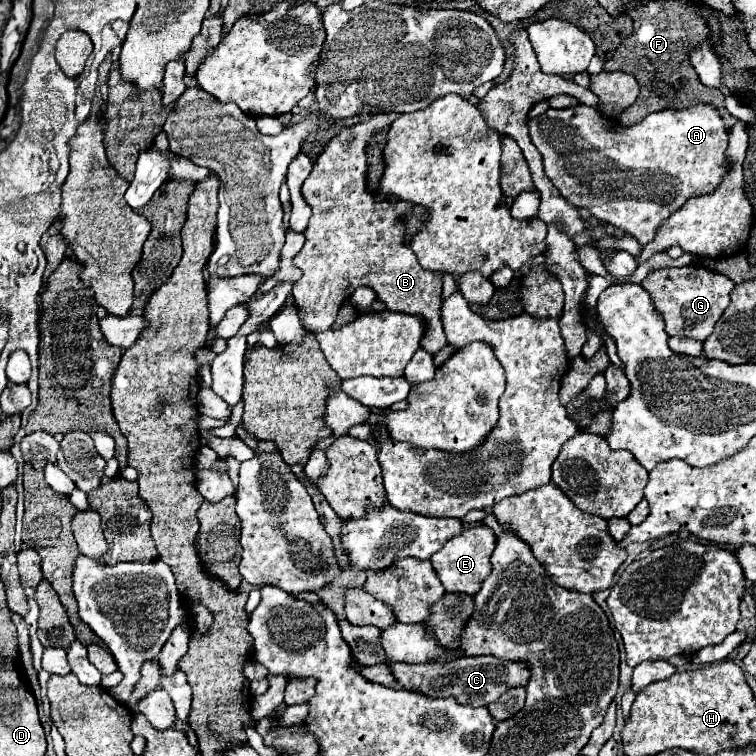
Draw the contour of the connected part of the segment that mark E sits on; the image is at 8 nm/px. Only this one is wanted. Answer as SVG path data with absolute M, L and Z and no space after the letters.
M484 524L468 528L468 530L464 530L464 534L448 540L442 546L442 550L438 550L430 558L442 586L446 588L446 592L464 592L464 594L474 596L480 590L484 578L492 572L490 556L494 552L494 546L496 546L496 538L494 538L492 530L488 526L484 526Z

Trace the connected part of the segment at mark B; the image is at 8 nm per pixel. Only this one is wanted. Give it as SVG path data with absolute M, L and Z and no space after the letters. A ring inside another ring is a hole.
M378 114L372 116L366 122L358 122L354 126L344 128L334 140L332 144L326 146L324 154L320 154L320 158L316 160L310 176L306 178L304 186L302 186L302 194L304 200L308 202L308 206L312 208L312 218L308 222L308 228L304 232L306 236L306 244L304 248L294 256L294 264L304 272L302 278L294 284L292 288L292 296L296 300L298 306L302 306L302 318L308 326L310 332L322 332L328 330L334 320L336 314L342 306L342 300L350 298L352 292L358 286L368 286L372 288L378 298L386 304L388 310L392 312L404 312L404 314L418 314L424 322L426 322L426 330L424 336L420 340L420 346L432 354L436 354L442 346L446 346L446 336L442 330L442 320L440 320L440 306L442 306L442 280L440 274L424 270L418 260L416 254L412 252L412 248L404 246L404 224L400 220L402 214L406 214L408 210L412 210L412 204L404 204L404 202L396 202L396 204L378 204L374 200L372 194L368 194L366 190L366 144L368 138L372 136L372 130L376 128L384 128L390 126L392 120L396 120L398 114Z

